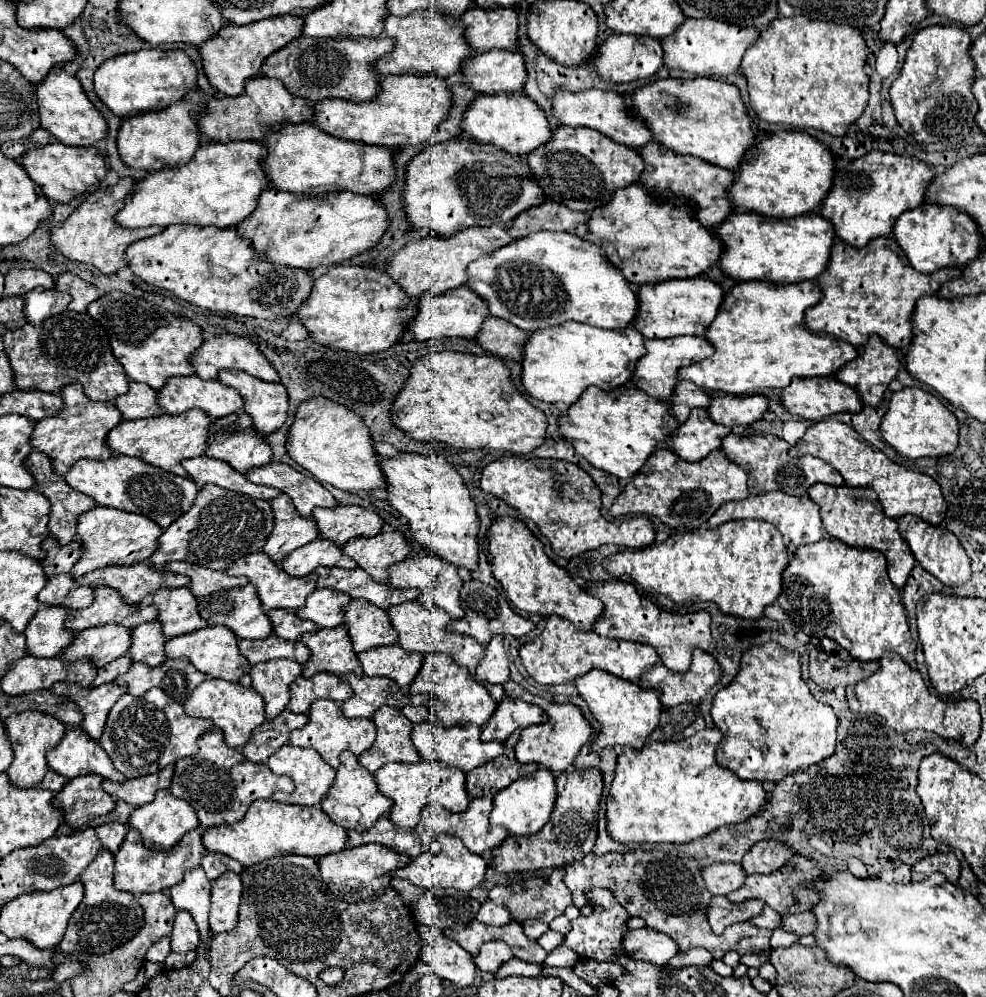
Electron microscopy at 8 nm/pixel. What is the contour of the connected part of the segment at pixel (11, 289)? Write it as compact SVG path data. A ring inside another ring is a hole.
M10 269L6 273L4 297L14 297L14 295L22 297L22 295L26 295L28 291L32 291L36 287L52 289L54 279L42 269Z

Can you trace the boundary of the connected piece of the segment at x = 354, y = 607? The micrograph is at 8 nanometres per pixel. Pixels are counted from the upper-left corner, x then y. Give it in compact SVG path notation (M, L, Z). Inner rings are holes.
M352 599L352 603L348 603L344 613L344 625L356 653L378 645L392 645L398 641L398 633L390 625L386 611L362 599Z

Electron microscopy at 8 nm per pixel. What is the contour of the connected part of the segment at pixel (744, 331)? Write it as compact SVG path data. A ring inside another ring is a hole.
M768 281L738 283L726 293L716 319L706 329L706 339L714 345L716 353L700 363L682 367L680 379L692 381L702 389L716 389L728 395L752 395L752 393L766 391L766 389L784 389L796 377L834 375L846 363L858 357L858 349L838 337L808 331L806 321L804 321L806 309L814 307L820 299L822 299L822 289L820 285L816 287L816 281L802 281L802 283L792 283L792 285L778 285L778 283L768 283Z

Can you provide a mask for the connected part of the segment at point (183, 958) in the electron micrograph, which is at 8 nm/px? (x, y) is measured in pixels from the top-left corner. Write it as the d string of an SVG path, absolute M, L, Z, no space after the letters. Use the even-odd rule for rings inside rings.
M170 953L164 961L164 967L166 969L182 969L182 965L190 965L192 961L196 959L194 953L186 953L186 955L176 955L176 953Z

